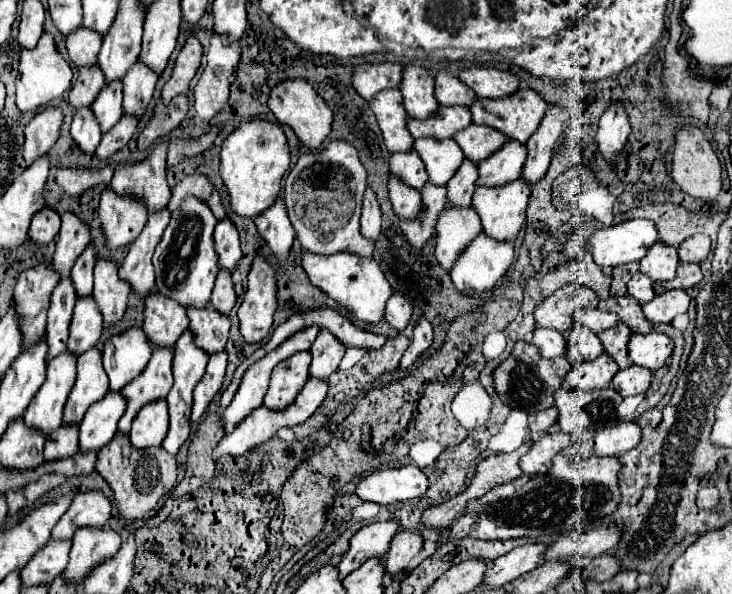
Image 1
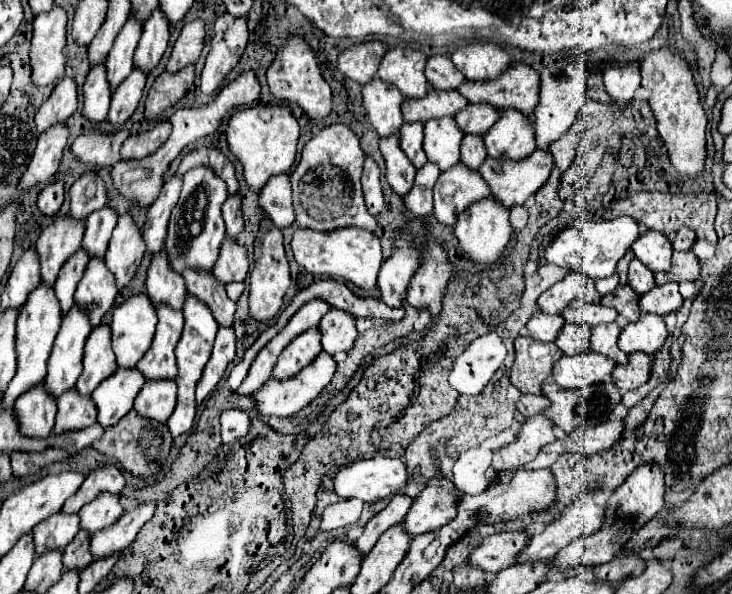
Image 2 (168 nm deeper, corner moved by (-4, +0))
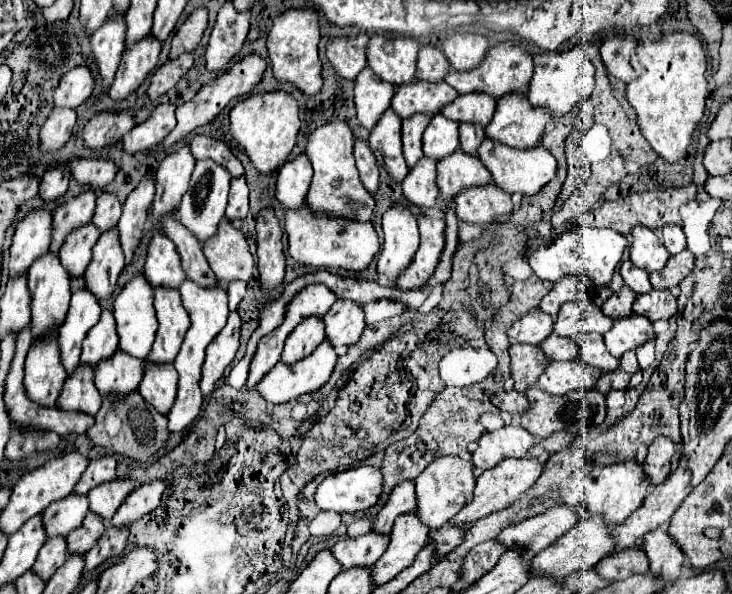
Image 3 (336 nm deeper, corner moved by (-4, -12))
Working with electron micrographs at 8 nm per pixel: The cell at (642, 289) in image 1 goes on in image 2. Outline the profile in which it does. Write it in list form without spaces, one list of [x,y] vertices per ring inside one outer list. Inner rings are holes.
[[[634,258],[630,262],[630,268],[628,268],[628,284],[638,294],[646,294],[646,292],[650,292],[650,288],[656,286],[654,284],[654,274],[650,270],[646,270],[646,266],[638,258]]]

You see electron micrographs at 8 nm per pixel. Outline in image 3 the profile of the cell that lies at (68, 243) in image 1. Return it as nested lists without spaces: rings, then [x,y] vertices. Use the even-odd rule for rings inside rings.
[[[72,158],[72,176],[80,184],[88,184],[94,190],[102,190],[114,180],[118,166],[110,158]]]

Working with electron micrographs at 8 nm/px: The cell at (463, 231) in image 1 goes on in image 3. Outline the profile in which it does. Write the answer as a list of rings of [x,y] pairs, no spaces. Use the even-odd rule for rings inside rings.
[[[452,152],[446,160],[438,162],[438,188],[440,204],[454,198],[462,188],[482,186],[490,182],[490,172],[476,156],[466,156],[464,152]]]

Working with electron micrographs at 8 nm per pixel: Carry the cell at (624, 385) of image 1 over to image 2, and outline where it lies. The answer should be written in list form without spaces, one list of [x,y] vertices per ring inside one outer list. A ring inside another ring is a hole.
[[[642,352],[630,354],[628,364],[614,368],[612,382],[622,392],[630,392],[630,390],[644,386],[650,378],[650,362],[652,362],[652,358],[648,354],[642,354]]]

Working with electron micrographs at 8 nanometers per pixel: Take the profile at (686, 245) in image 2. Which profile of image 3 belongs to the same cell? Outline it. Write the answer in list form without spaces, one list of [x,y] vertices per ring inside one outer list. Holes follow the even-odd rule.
[[[666,224],[666,228],[662,228],[662,242],[670,254],[678,254],[686,248],[686,236],[680,226]]]

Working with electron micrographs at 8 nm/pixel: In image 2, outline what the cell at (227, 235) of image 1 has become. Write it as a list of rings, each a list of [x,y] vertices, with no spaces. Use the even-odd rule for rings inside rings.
[[[228,196],[228,200],[222,206],[222,218],[226,224],[226,236],[236,240],[238,234],[244,230],[242,222],[242,210],[240,210],[240,196]]]

